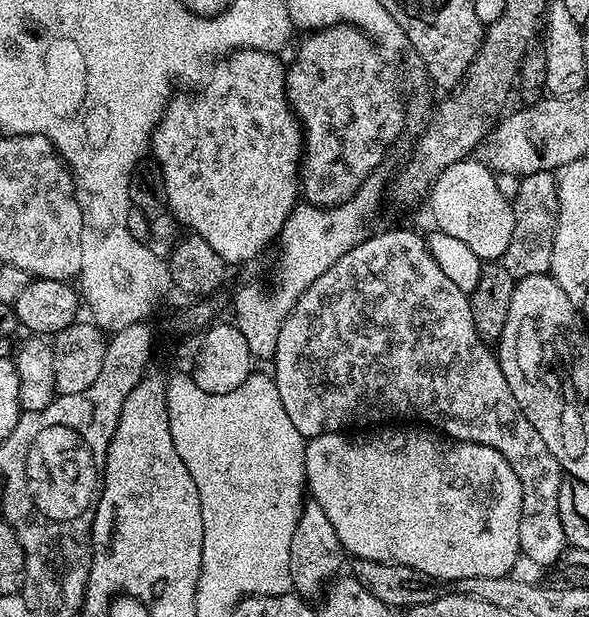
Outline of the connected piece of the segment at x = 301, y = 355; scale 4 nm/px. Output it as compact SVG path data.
M385 230L382 234L370 233L363 241L358 242L351 252L347 252L311 288L303 292L303 296L293 310L285 318L283 328L279 332L279 344L275 348L271 359L271 377L273 383L279 388L279 400L283 400L283 409L287 411L287 416L295 428L305 439L311 439L320 434L336 434L338 432L349 432L354 428L369 428L374 424L389 424L394 420L413 420L418 418L418 423L428 424L436 428L440 433L456 438L458 442L474 442L495 448L515 468L515 476L519 476L519 484L523 488L523 508L521 509L521 519L519 520L519 544L521 553L531 556L531 560L538 562L540 566L549 568L551 564L567 550L563 524L557 515L557 505L559 504L559 484L563 477L563 471L559 460L551 456L551 448L543 444L543 436L531 428L531 420L523 416L515 396L511 396L511 388L507 388L507 380L497 363L496 353L480 338L475 330L475 323L471 316L471 304L469 295L464 294L450 278L439 268L439 264L429 255L429 243L424 237L420 238L413 230Z

